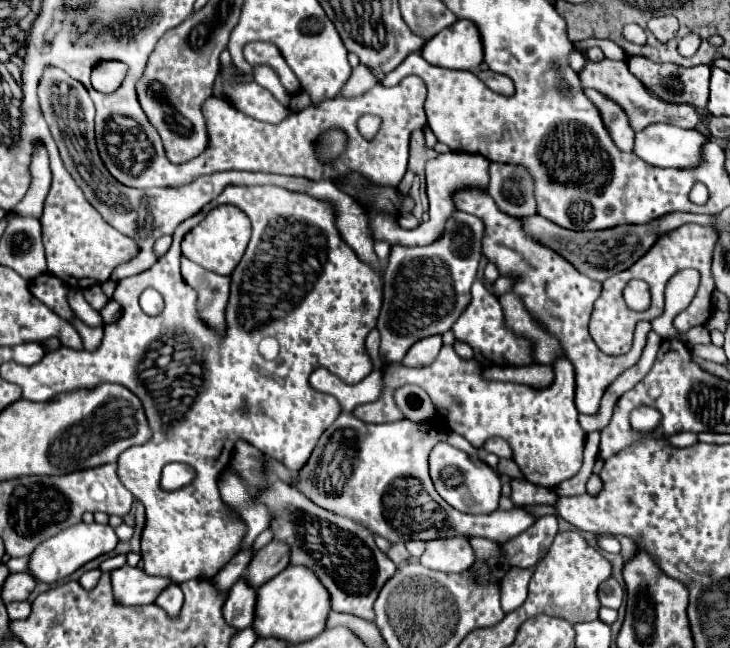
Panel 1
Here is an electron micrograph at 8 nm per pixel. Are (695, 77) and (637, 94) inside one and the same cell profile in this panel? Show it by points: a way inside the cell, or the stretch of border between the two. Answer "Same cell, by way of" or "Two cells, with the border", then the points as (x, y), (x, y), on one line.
Two cells, with the border (626, 62), (629, 71), (648, 89), (648, 92), (651, 92), (652, 94)

